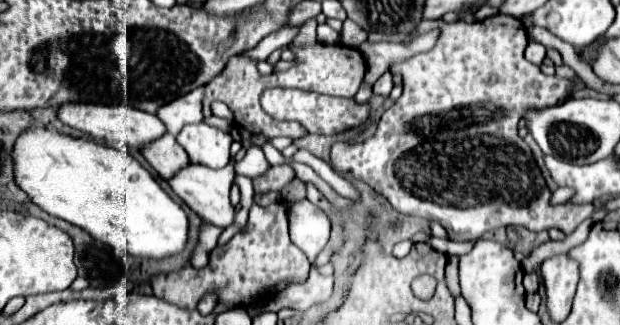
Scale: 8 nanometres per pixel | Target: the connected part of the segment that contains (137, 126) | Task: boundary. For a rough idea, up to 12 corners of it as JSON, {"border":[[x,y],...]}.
{"border":[[59,105],[57,119],[99,141],[141,147],[165,135],[129,105]]}

